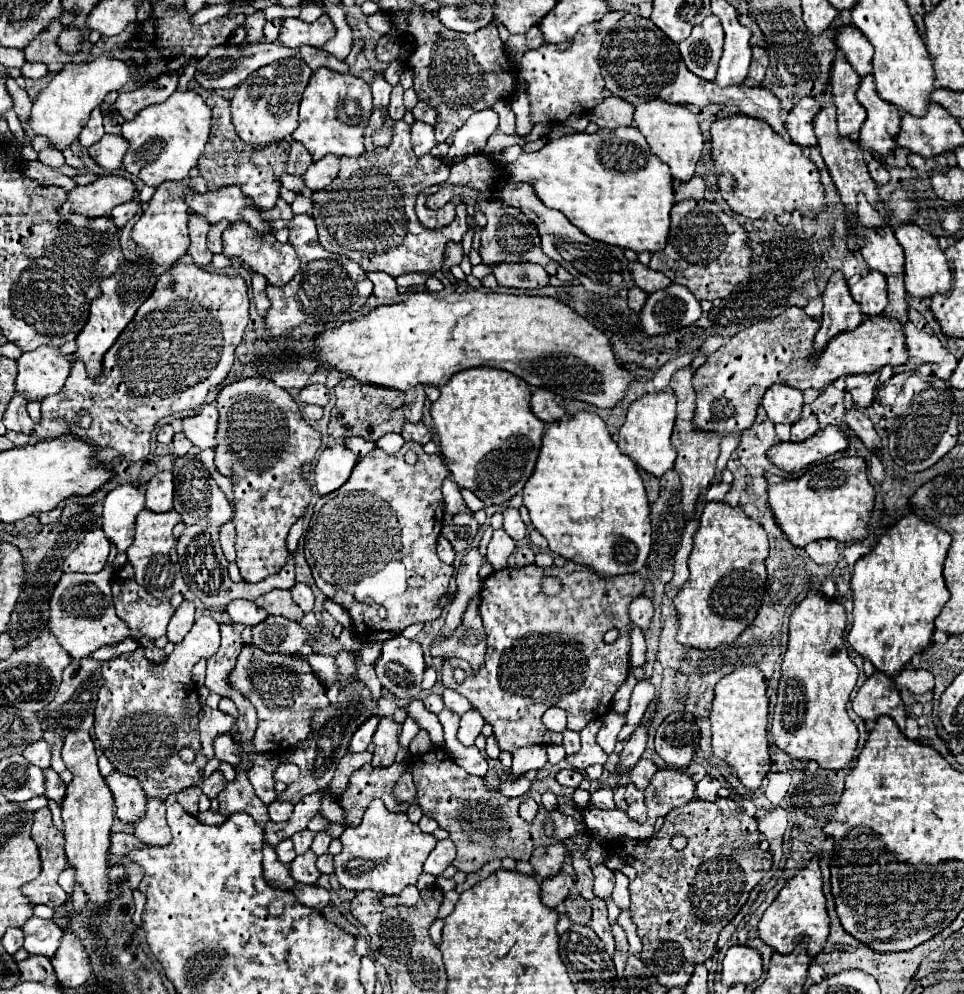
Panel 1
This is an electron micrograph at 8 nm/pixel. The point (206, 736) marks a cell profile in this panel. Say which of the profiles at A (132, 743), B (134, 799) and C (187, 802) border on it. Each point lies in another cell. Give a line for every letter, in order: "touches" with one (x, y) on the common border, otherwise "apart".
A: touches (198, 735)
B: apart
C: apart

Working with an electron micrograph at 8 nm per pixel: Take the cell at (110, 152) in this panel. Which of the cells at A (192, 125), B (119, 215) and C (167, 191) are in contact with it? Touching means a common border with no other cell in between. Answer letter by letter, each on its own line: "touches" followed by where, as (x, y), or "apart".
A: touches (127, 149)
B: apart
C: apart

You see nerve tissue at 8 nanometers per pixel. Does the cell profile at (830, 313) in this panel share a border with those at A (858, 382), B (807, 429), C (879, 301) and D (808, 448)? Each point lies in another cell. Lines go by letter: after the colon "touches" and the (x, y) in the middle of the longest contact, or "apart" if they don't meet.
A: apart
B: apart
C: touches (856, 301)
D: apart

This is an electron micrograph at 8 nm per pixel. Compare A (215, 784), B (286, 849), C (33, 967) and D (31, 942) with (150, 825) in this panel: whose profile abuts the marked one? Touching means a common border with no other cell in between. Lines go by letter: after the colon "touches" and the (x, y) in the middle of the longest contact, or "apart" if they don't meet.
A: apart
B: apart
C: apart
D: apart

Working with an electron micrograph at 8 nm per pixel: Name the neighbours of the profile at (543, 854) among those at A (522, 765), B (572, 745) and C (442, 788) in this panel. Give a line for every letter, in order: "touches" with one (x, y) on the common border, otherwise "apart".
A: apart
B: apart
C: touches (543, 845)

